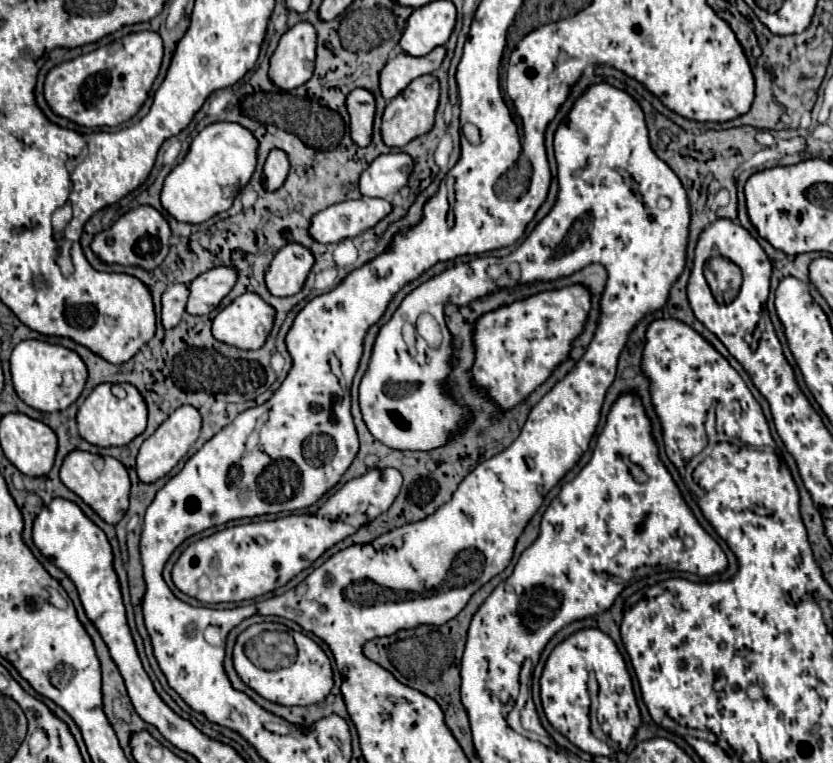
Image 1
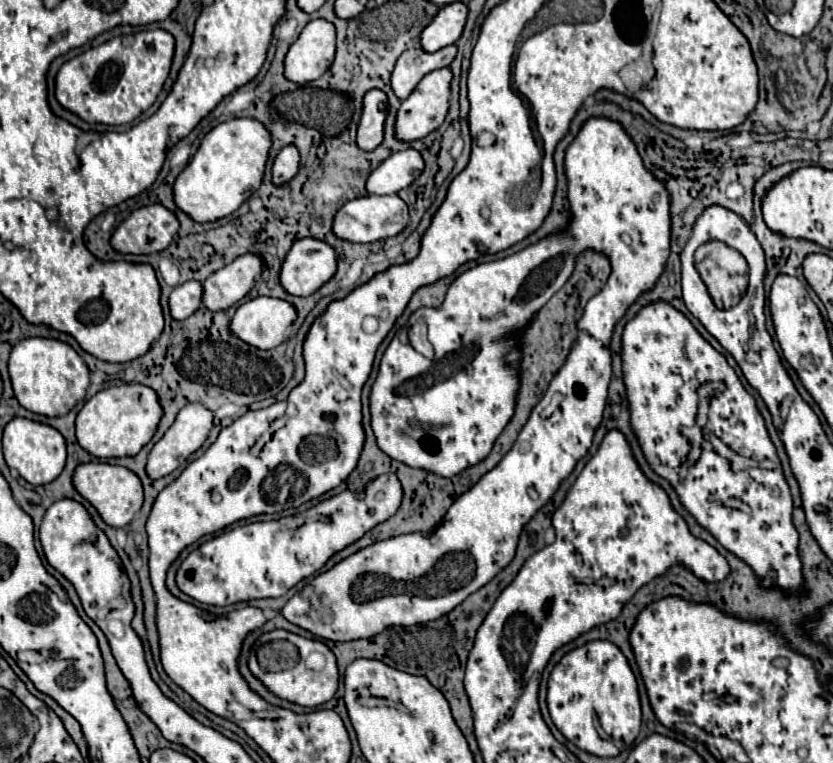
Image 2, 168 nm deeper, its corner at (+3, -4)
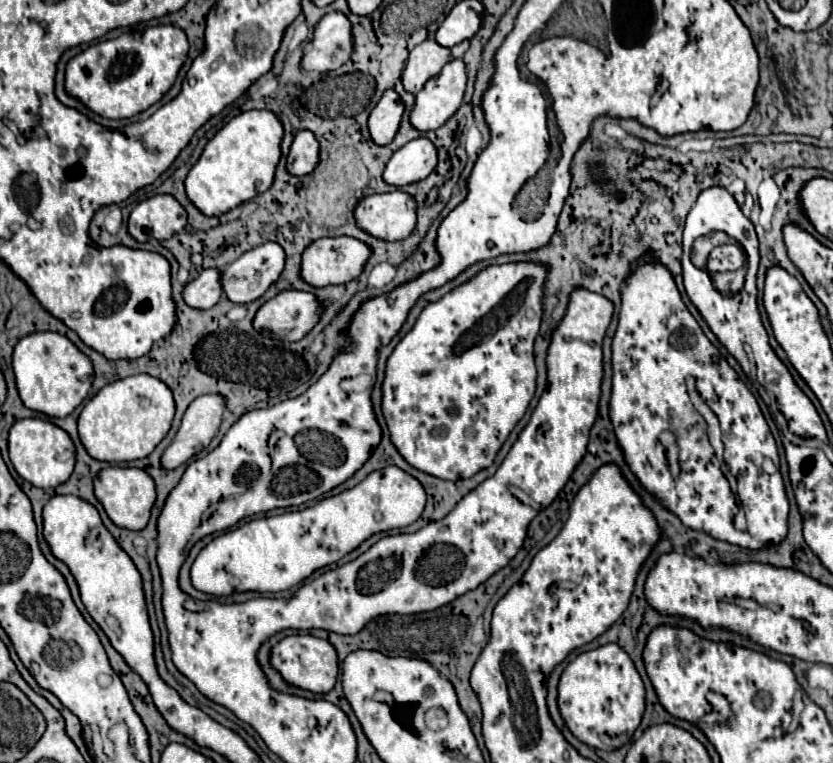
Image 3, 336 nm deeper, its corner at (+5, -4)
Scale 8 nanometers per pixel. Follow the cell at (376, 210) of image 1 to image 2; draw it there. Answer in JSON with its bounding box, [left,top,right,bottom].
[335,195,409,243]

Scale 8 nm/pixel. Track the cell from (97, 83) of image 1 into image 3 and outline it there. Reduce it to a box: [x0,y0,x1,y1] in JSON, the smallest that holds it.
[65,25,187,119]

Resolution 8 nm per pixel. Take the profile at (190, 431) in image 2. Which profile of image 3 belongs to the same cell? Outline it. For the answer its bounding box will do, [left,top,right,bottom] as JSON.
[161,395,225,469]

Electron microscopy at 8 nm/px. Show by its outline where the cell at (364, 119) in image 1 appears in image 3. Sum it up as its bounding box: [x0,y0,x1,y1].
[369,89,403,145]

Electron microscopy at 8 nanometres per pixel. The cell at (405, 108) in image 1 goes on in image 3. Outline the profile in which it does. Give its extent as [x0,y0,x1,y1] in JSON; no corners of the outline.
[409,59,465,131]

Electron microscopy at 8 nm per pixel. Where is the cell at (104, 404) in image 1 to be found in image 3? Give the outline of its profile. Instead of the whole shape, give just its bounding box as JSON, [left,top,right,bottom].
[77,375,175,461]

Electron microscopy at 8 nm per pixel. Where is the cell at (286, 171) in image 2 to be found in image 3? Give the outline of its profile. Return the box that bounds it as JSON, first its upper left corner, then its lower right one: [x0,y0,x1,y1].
[287,131,319,175]

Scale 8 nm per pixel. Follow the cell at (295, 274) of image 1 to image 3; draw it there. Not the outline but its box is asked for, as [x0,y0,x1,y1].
[301,237,369,287]

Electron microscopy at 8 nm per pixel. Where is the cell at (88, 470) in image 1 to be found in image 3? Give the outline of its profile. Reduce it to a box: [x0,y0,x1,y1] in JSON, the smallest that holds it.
[93,467,155,531]

